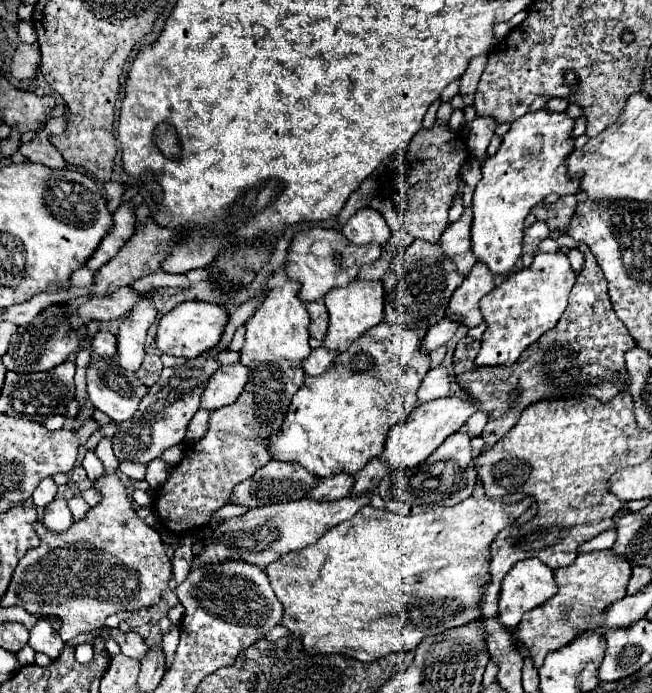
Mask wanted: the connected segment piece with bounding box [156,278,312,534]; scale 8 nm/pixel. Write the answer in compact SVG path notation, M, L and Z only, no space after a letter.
M288 278L288 282L284 286L272 288L264 296L260 308L246 322L246 342L244 342L244 348L240 350L240 362L250 368L250 374L248 374L244 392L232 406L224 406L210 416L208 432L204 434L202 440L198 440L196 444L192 444L188 448L182 462L174 466L170 478L166 480L166 484L160 490L160 496L156 498L156 514L168 526L170 532L176 534L176 532L184 532L184 530L192 530L192 528L210 524L210 516L218 508L228 504L232 486L250 478L258 468L262 468L266 462L272 460L272 456L268 454L268 448L266 448L266 438L268 438L268 434L276 434L276 430L280 430L280 422L284 420L288 402L292 400L292 396L304 382L302 360L312 350L308 344L310 314L308 314L304 302L298 298L298 290L300 290L300 286L296 286L296 280Z

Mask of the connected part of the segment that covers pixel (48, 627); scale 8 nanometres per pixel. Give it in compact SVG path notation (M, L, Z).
M40 618L36 622L36 626L30 630L30 640L28 644L36 650L36 652L44 652L48 654L52 660L58 658L60 650L64 648L64 642L58 636L58 630L52 626L52 622L48 618Z

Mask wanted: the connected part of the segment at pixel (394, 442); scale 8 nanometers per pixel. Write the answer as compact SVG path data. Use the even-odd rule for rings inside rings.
M440 398L428 404L418 404L404 422L388 430L384 452L378 458L384 460L394 470L414 468L420 462L424 462L450 434L458 432L474 412L476 412L476 406L472 404L472 400L466 400L466 398Z

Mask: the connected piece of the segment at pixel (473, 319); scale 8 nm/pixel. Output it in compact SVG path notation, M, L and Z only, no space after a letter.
M476 262L470 274L464 278L464 282L454 290L446 310L446 318L464 322L464 326L468 328L478 326L482 322L478 302L496 286L496 282L492 280L494 278L492 274L488 274L488 268L482 262Z

